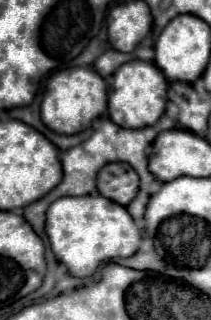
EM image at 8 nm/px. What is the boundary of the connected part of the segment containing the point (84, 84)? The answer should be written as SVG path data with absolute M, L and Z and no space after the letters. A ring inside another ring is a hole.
M72 67L72 69L58 71L50 77L40 105L40 117L42 117L42 123L54 133L74 135L88 129L90 123L106 111L106 101L108 101L108 95L106 95L104 79L94 69Z

